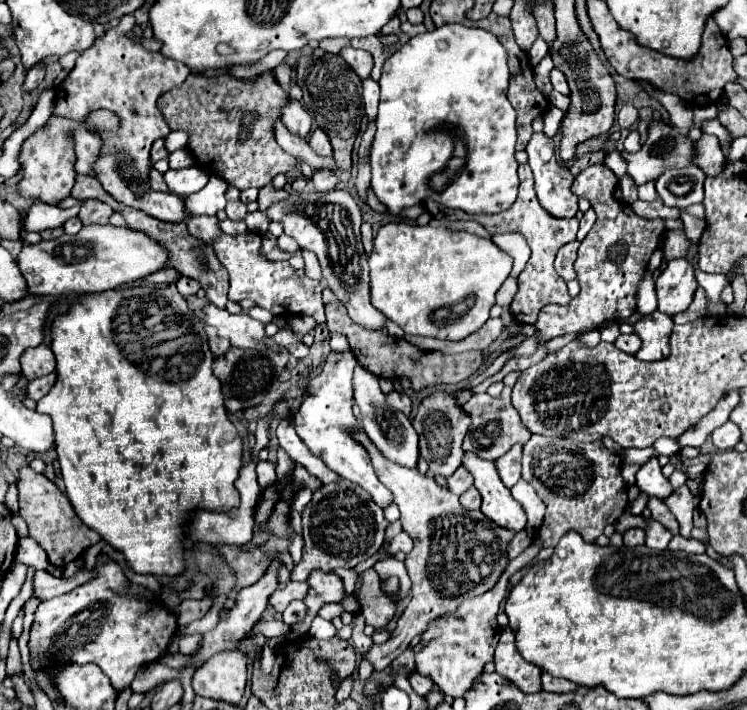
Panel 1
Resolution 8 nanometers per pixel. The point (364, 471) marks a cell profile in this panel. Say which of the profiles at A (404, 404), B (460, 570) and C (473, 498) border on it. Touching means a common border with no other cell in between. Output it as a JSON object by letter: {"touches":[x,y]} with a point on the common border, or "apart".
{"A":"apart","B":{"touches":[372,463]},"C":"apart"}

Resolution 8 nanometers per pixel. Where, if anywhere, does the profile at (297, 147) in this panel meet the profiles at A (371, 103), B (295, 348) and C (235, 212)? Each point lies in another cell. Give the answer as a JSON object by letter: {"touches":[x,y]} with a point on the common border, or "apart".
{"A":"apart","B":"apart","C":"apart"}

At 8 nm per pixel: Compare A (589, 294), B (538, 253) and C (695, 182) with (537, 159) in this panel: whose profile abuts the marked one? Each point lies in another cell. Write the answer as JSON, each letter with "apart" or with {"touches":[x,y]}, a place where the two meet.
{"A":{"touches":[572,188]},"B":{"touches":[539,200]},"C":"apart"}

